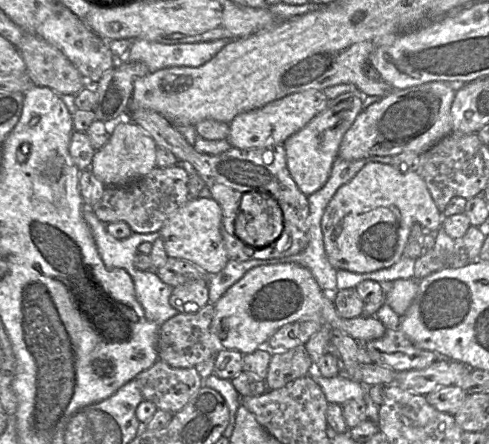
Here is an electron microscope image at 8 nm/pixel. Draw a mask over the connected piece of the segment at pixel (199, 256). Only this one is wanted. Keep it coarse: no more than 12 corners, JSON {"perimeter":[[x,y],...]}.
{"perimeter":[[189,198],[159,230],[167,256],[210,275],[229,260],[222,209]]}

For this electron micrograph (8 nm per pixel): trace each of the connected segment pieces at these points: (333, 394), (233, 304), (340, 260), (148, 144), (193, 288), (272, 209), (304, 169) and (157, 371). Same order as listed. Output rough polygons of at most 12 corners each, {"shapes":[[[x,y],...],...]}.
{"shapes":[[[342,374],[310,375],[328,403],[364,399],[368,387]],[[257,266],[214,304],[210,330],[245,355],[283,325],[319,316],[360,343],[376,316],[338,315],[312,273]],[[368,162],[322,216],[336,270],[404,256],[438,210],[418,172]],[[132,120],[111,125],[89,169],[106,187],[157,166],[150,135]],[[208,282],[173,287],[170,305],[195,313],[209,302]],[[246,192],[234,228],[247,245],[270,245],[283,231],[270,194]],[[344,93],[283,143],[306,196],[329,178],[343,136],[363,110]],[[158,359],[136,377],[144,399],[172,414],[203,386],[195,367]]]}

